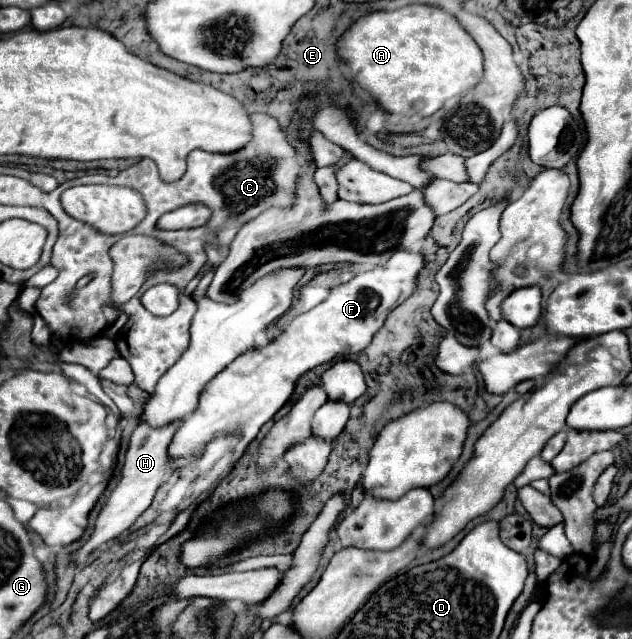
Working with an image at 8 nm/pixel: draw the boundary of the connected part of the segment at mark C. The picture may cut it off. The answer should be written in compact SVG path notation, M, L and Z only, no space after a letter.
M253 114L253 140L245 150L233 152L233 154L211 154L203 150L195 150L187 158L187 172L181 180L175 182L163 182L159 178L157 166L151 160L139 160L131 168L123 170L119 176L109 178L101 174L87 174L75 180L75 184L125 184L134 188L147 204L151 204L151 214L147 214L145 222L141 222L137 228L133 228L127 234L153 234L155 222L161 214L171 212L183 204L189 202L203 202L213 210L211 220L195 230L179 230L175 232L179 240L179 250L189 258L189 262L183 265L177 272L182 278L191 279L199 272L201 266L205 266L205 246L207 244L229 244L233 236L237 234L237 228L245 224L245 220L251 220L253 216L259 216L265 208L277 206L277 204L289 204L293 200L293 180L297 178L297 168L301 164L297 162L295 148L289 144L287 136L283 134L279 122L267 114Z

